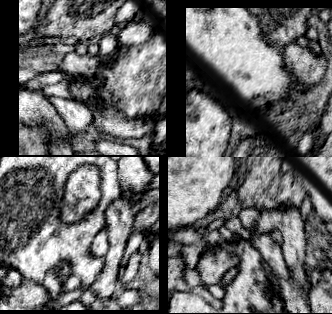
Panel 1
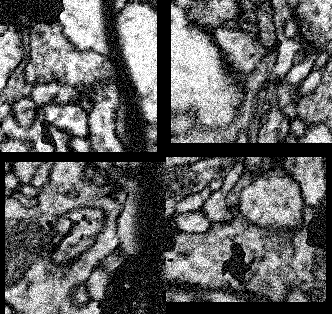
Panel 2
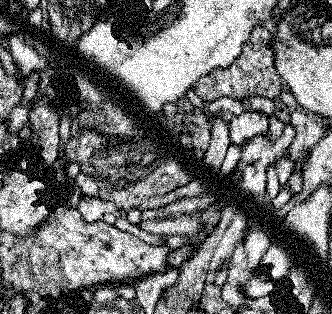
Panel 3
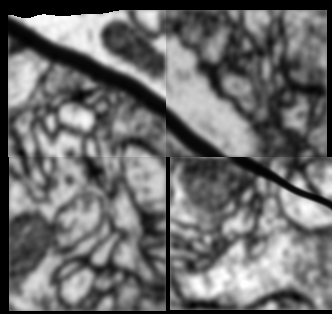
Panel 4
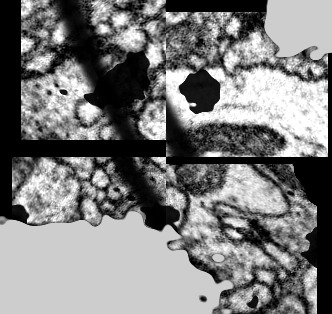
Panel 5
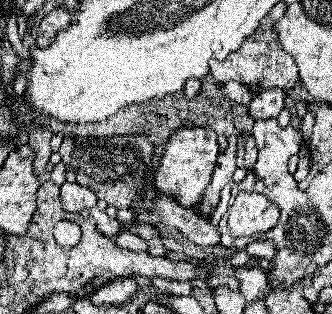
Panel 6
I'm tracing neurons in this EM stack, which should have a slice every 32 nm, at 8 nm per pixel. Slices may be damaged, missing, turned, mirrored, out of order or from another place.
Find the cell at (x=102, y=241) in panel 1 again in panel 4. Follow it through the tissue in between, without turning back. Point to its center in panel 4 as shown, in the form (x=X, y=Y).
(x=100, y=256)

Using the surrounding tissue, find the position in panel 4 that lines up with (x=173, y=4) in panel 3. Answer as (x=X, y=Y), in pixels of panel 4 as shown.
(x=118, y=28)

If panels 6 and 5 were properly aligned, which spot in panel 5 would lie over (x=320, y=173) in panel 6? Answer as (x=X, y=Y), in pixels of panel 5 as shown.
(x=252, y=211)

